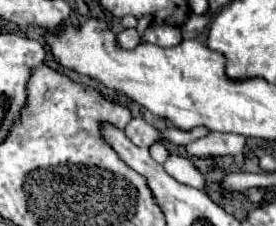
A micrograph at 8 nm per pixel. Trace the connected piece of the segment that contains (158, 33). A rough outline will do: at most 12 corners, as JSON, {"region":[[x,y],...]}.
{"region":[[148,26],[144,42],[170,48],[182,42],[178,26]]}

